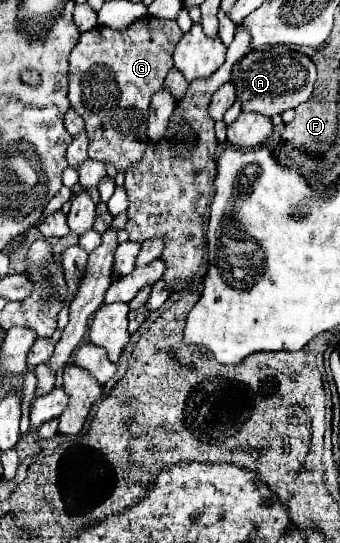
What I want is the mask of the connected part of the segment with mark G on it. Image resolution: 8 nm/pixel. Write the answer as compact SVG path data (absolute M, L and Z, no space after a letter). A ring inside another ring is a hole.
M141 17L125 31L113 31L109 27L97 25L95 29L81 35L79 43L73 47L69 57L69 103L85 119L85 129L89 133L89 157L97 161L109 161L117 171L125 171L131 163L141 159L147 143L147 117L149 117L149 99L163 85L165 75L169 73L173 49L181 39L183 31L173 19ZM113 75L119 89L117 101L113 91Z

